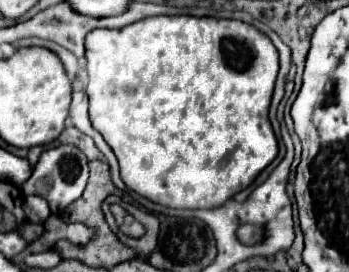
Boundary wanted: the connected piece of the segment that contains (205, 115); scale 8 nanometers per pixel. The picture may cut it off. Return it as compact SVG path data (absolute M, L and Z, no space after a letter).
M153 16L145 18L137 24L125 26L121 30L93 30L87 34L87 70L89 70L89 84L87 84L87 96L89 96L89 118L95 130L101 132L105 142L111 146L119 160L121 178L139 196L167 206L167 208L181 208L181 210L199 210L199 208L217 208L223 206L229 198L233 198L237 192L245 190L257 174L269 166L277 156L277 138L271 130L267 110L273 96L273 86L279 70L279 56L271 40L257 30L255 26L231 20L231 18L197 18L197 16Z

